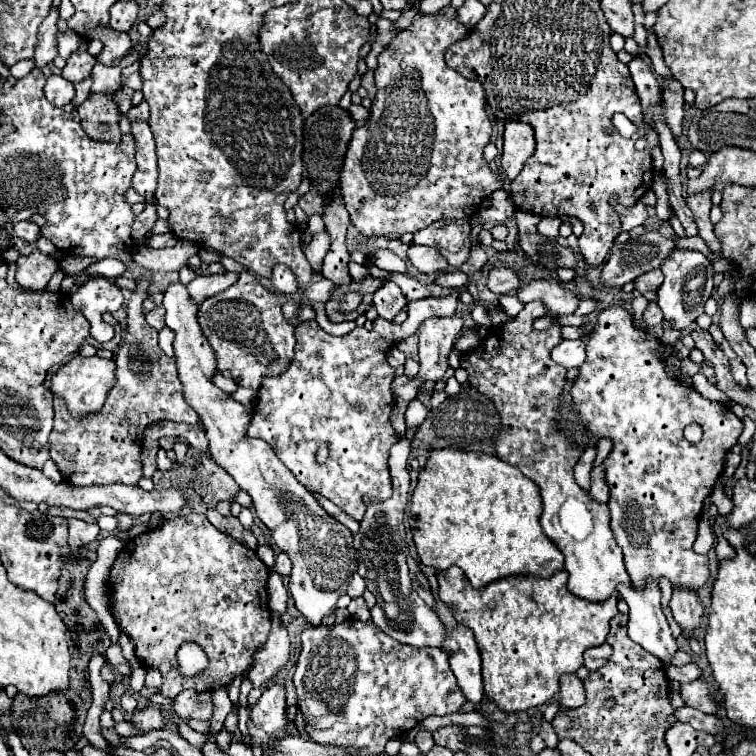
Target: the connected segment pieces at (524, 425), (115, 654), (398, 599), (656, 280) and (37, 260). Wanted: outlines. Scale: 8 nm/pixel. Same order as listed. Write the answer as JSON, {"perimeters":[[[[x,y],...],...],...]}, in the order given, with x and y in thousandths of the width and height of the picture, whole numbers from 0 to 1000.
{"perimeters":[[[[714,398],[696,401],[693,409],[680,419],[677,427],[672,427],[667,433],[648,433],[646,446],[627,464],[616,467],[608,480],[622,496],[619,504],[635,520],[646,522],[656,533],[656,541],[664,549],[664,562],[669,562],[669,573],[664,573],[659,578],[656,602],[661,607],[672,610],[675,615],[683,615],[696,631],[701,631],[714,644],[717,665],[720,665],[714,694],[717,694],[720,705],[738,721],[738,726],[749,737],[746,753],[754,758],[754,763],[751,763],[754,784],[775,792],[775,795],[802,795],[810,787],[815,787],[820,792],[817,774],[833,774],[836,776],[836,769],[833,769],[833,763],[825,753],[823,726],[815,721],[810,700],[807,700],[804,668],[796,668],[796,665],[780,660],[780,655],[762,642],[757,623],[759,623],[759,615],[762,615],[762,610],[765,610],[765,604],[770,602],[772,594],[757,589],[743,573],[738,573],[730,565],[730,557],[738,552],[735,538],[738,538],[738,530],[741,530],[738,525],[741,525],[746,504],[749,504],[749,488],[728,475],[730,459],[735,459],[743,451],[741,433],[733,430],[722,438],[706,438],[704,435],[704,425],[717,419],[717,417],[725,417],[725,411],[720,409],[720,403]]],[[[146,853],[143,861],[140,861],[140,874],[143,880],[159,890],[159,893],[172,893],[172,882],[169,882],[169,874],[161,869],[161,861],[159,861],[159,853]]],[[[529,581],[516,594],[516,626],[519,626],[519,657],[511,663],[489,665],[484,673],[481,687],[476,689],[476,702],[468,708],[468,726],[474,731],[474,758],[481,763],[484,776],[497,787],[497,803],[489,808],[492,821],[519,845],[545,853],[553,858],[563,856],[585,856],[590,845],[590,829],[582,816],[553,790],[545,776],[545,766],[540,758],[537,737],[540,737],[540,718],[537,718],[537,700],[534,700],[534,673],[540,663],[542,647],[542,628],[540,628],[540,599],[542,583]]],[[[868,356],[868,358],[860,358],[849,366],[844,366],[839,372],[839,377],[847,385],[847,390],[852,390],[857,398],[865,398],[865,388],[868,388],[865,382],[870,382],[870,377],[876,377],[876,372],[878,372],[878,364],[873,356]]],[[[45,332],[40,337],[26,337],[21,351],[24,351],[21,372],[32,382],[58,382],[66,366],[77,358],[77,345],[53,332]]]]}

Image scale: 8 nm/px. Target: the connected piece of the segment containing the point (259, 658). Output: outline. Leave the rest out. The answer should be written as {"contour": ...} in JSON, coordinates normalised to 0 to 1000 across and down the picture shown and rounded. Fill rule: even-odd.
{"contour":[[[360,813],[360,835],[352,853],[336,864],[336,880],[328,888],[328,898],[336,910],[344,910],[360,898],[384,872],[384,845],[378,829],[370,824],[368,813]]]}

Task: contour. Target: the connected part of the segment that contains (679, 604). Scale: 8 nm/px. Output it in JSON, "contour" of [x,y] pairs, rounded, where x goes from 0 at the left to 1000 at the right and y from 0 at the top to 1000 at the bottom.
{"contour":[[[892,776],[889,792],[886,792],[886,806],[889,806],[894,824],[902,829],[902,837],[918,840],[918,835],[926,827],[929,811],[931,811],[931,800],[926,798],[923,787],[913,779]]]}

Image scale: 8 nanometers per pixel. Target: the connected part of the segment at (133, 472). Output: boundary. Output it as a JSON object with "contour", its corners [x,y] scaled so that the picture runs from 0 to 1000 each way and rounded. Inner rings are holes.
{"contour":[[[180,369],[180,385],[169,401],[167,446],[151,475],[153,507],[143,517],[138,538],[124,549],[101,554],[90,546],[82,528],[71,528],[74,552],[66,573],[66,604],[95,642],[180,642],[188,634],[188,589],[185,578],[177,575],[177,552],[198,552],[198,560],[235,557],[259,562],[265,557],[262,546],[257,546],[243,528],[230,472],[222,472],[209,459],[209,438],[201,435],[188,417],[188,398],[196,393],[196,377],[198,372]]]}

